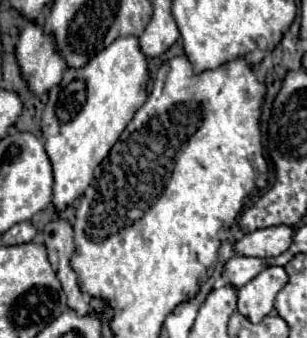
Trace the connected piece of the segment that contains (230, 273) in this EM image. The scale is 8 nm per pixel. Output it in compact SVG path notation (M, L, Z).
M234 256L224 264L222 276L228 286L240 288L246 282L250 282L256 274L260 274L266 268L266 260L262 258L248 258L248 256Z

